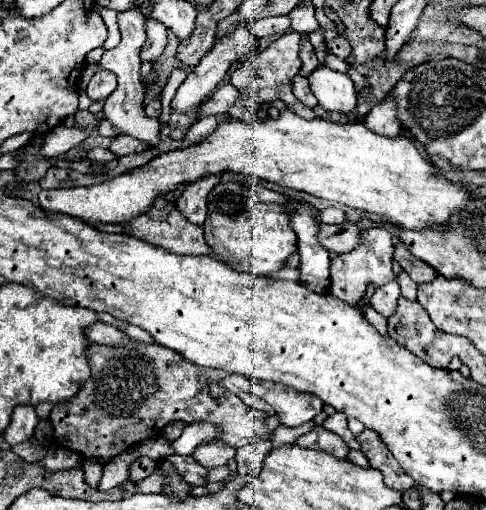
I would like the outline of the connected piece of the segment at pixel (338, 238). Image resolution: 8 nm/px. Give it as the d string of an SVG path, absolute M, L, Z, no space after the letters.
M344 222L344 224L336 224L336 226L328 226L328 224L320 224L318 230L318 238L322 240L322 246L330 252L330 254L342 254L342 252L350 252L352 248L358 246L358 234L362 230L356 224Z

